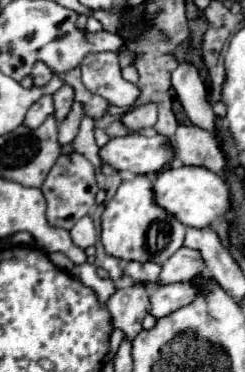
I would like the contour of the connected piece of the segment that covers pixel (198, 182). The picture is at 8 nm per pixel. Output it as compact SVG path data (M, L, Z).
M179 166L161 170L153 182L153 192L157 206L191 228L207 228L215 218L225 216L225 212L229 210L229 186L225 184L225 178L201 166Z

